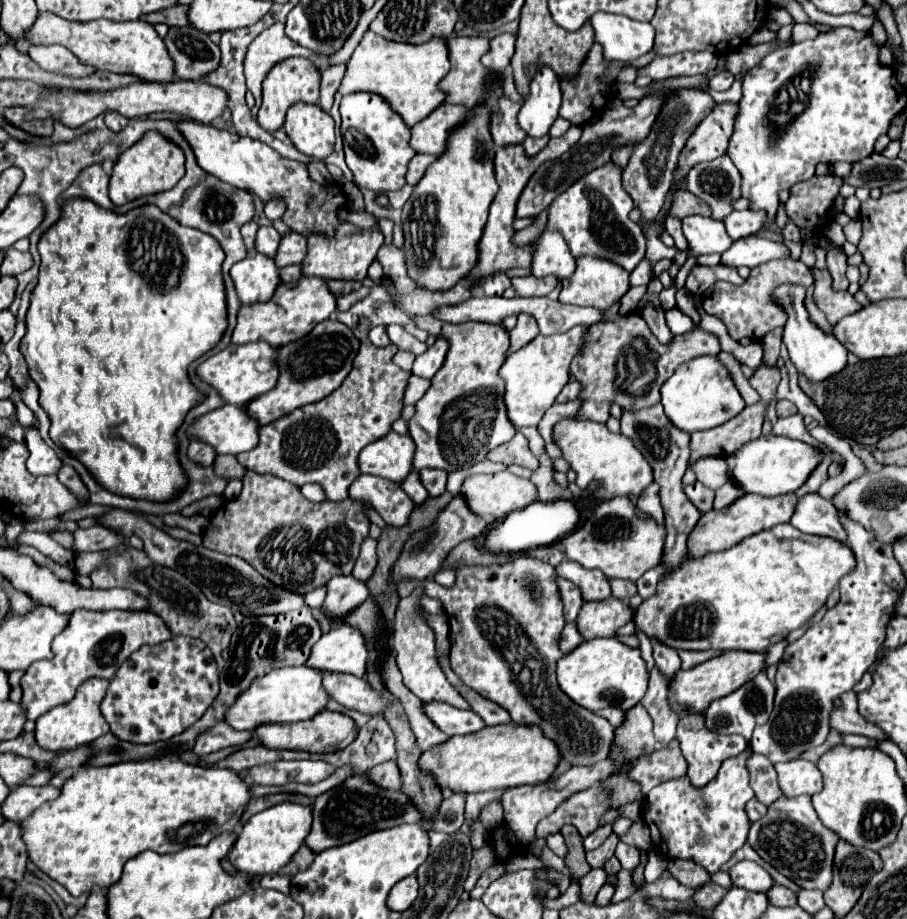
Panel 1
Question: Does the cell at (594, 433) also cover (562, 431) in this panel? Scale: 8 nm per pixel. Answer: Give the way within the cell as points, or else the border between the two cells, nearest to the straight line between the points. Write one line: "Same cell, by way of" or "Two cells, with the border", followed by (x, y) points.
Same cell, by way of (578, 432)

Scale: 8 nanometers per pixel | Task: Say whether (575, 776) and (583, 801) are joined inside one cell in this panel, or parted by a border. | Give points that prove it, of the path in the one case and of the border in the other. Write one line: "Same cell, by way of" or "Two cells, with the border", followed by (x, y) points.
Two cells, with the border (536, 829), (538, 823), (543, 818), (549, 816), (551, 812), (554, 812), (555, 808), (559, 807), (559, 804), (568, 800), (569, 796), (598, 785)

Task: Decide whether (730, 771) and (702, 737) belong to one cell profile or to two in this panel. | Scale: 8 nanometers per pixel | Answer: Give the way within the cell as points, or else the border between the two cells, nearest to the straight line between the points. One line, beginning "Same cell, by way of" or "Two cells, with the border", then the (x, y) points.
Two cells, with the border (687, 775), (690, 783), (695, 788), (704, 788), (717, 776), (719, 768), (721, 768), (727, 758), (738, 756), (749, 747)

